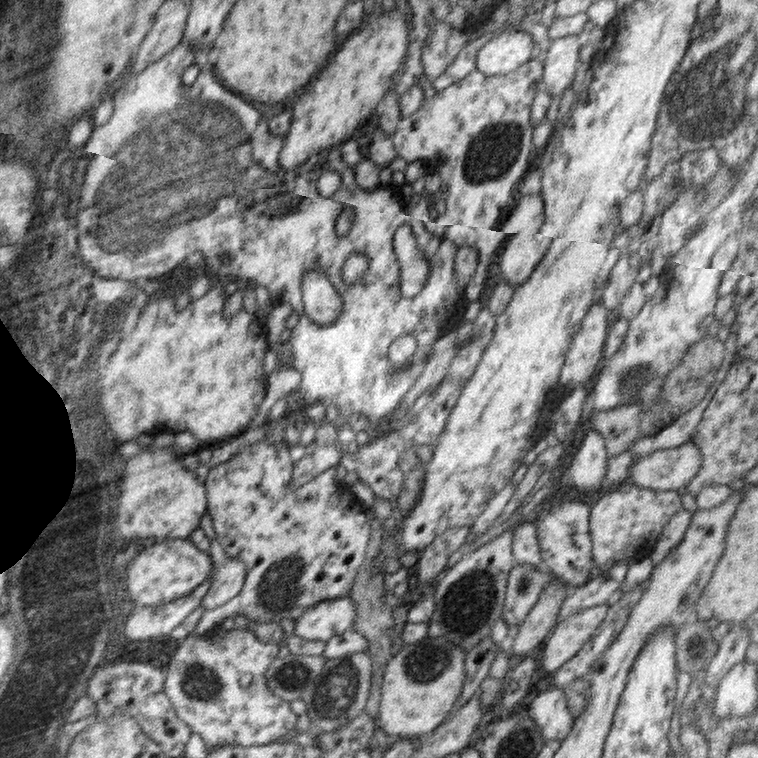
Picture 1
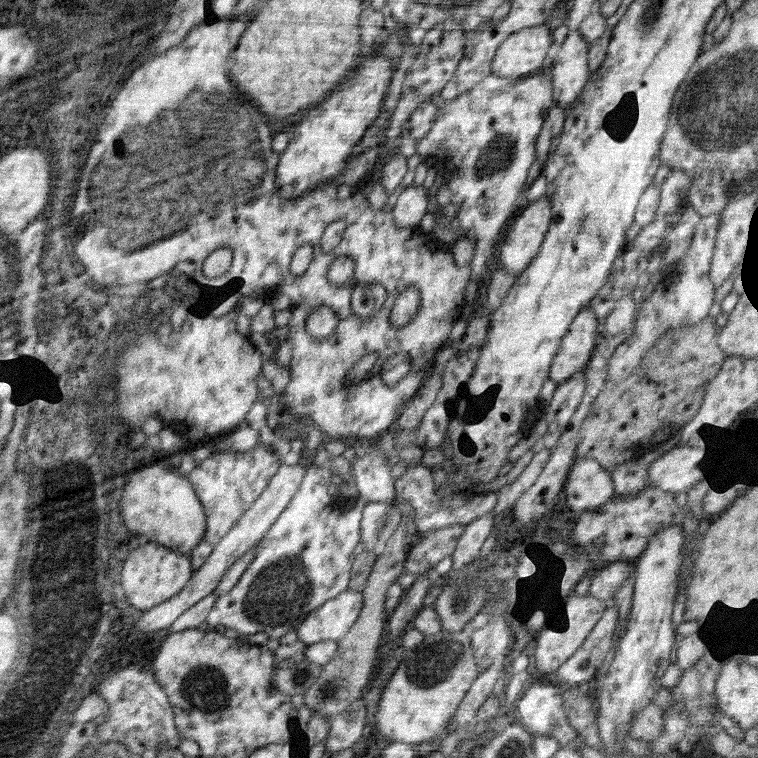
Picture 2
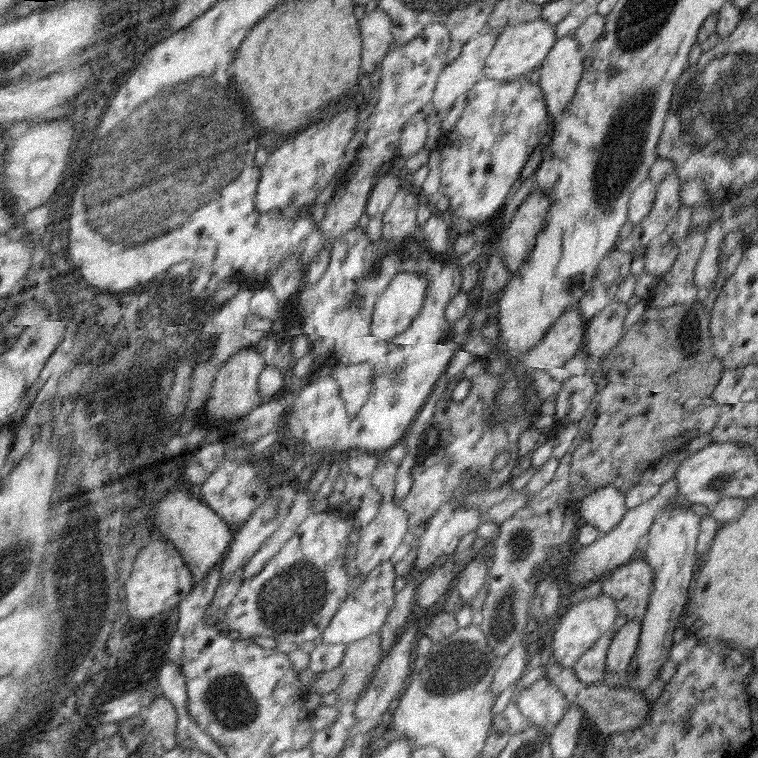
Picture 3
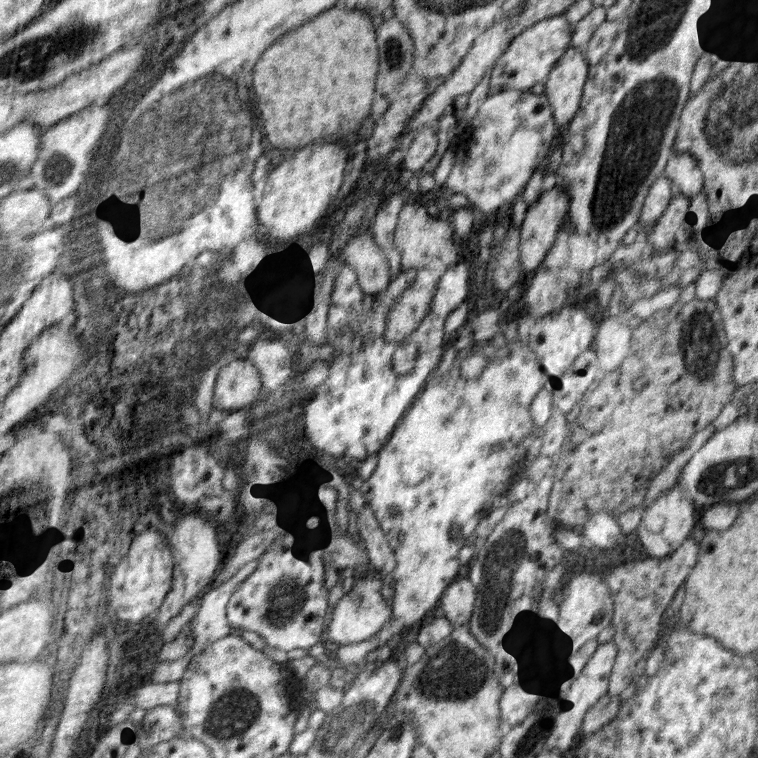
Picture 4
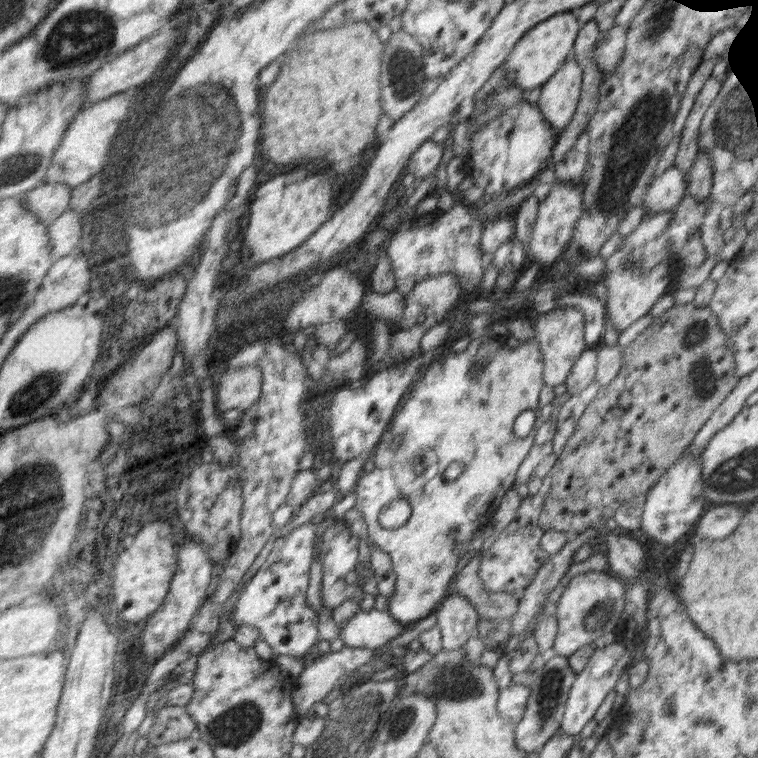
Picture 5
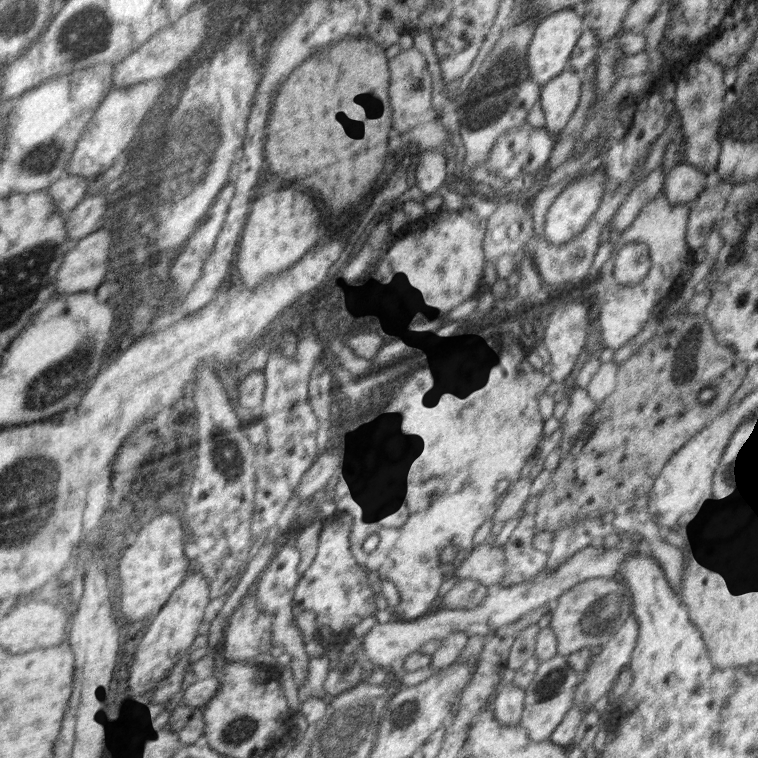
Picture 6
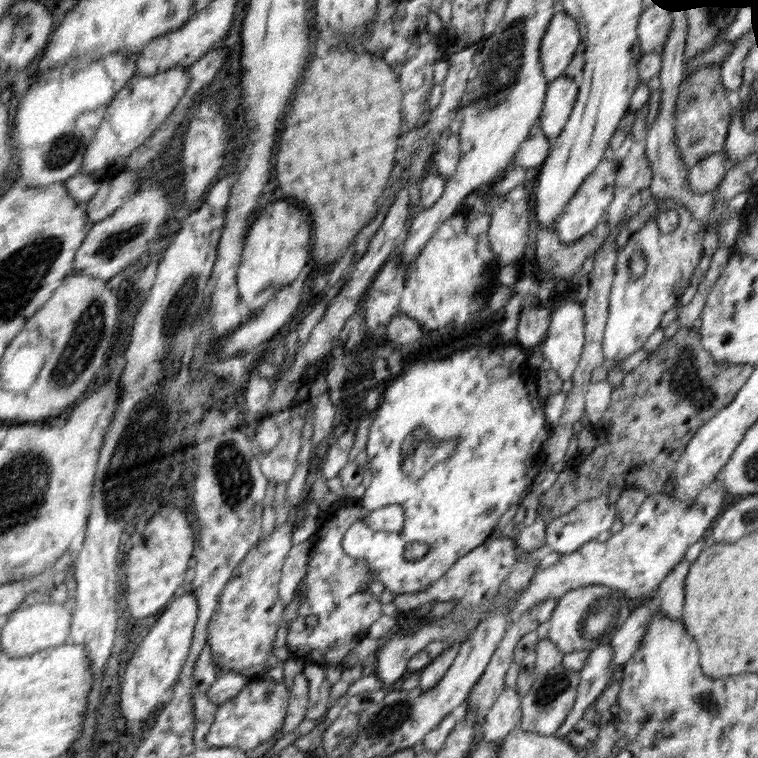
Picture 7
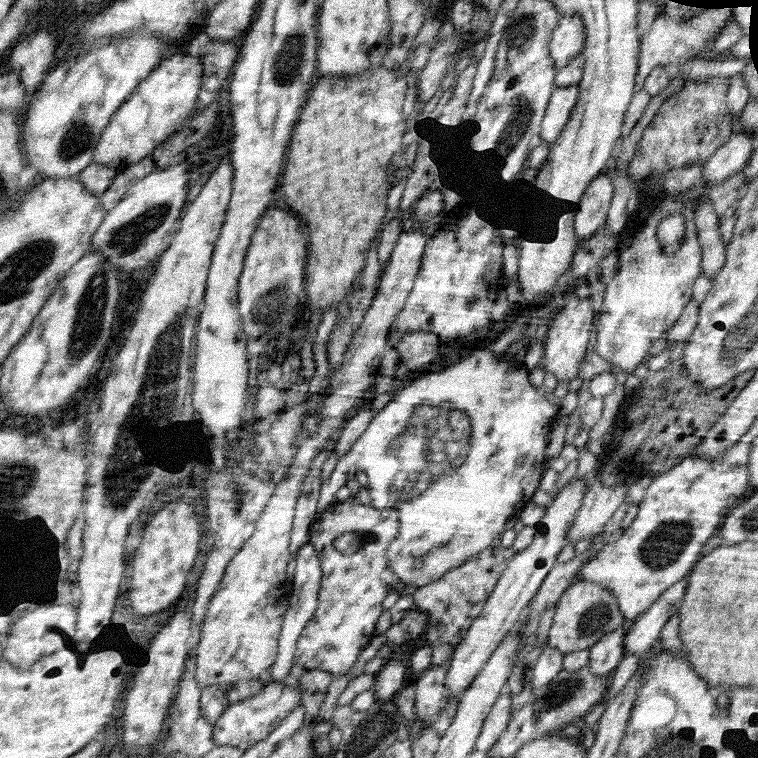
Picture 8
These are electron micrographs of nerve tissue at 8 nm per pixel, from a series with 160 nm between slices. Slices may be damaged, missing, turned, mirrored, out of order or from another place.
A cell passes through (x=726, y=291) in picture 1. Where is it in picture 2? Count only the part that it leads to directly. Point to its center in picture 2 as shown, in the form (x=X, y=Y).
(x=735, y=221)

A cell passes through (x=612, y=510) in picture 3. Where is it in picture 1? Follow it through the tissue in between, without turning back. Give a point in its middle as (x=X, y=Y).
(x=589, y=468)

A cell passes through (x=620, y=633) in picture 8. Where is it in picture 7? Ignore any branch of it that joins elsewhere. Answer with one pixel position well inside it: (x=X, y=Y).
(x=599, y=673)

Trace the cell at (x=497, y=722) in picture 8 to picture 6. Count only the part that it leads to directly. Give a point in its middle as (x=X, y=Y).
(x=508, y=705)

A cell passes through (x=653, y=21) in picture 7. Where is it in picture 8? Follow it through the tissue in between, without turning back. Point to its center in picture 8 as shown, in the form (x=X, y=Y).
(x=668, y=41)

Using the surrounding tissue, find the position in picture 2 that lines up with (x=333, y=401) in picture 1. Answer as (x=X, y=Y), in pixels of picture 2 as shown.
(x=325, y=399)

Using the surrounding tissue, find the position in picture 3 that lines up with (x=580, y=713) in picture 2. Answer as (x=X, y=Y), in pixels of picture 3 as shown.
(x=590, y=714)

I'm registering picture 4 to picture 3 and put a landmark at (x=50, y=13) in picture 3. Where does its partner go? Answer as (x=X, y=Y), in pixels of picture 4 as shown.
(x=60, y=14)

